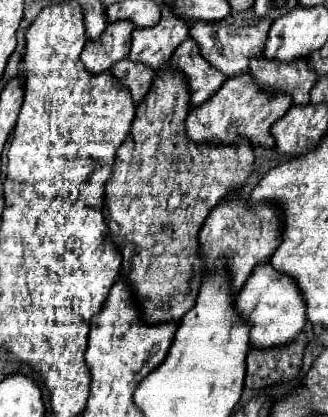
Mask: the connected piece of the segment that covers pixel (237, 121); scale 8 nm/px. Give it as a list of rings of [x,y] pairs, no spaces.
[[[243,73],[241,77],[235,77],[233,81],[225,81],[223,87],[203,105],[193,109],[185,121],[187,137],[195,143],[221,143],[231,145],[239,139],[247,139],[253,145],[261,145],[265,149],[273,147],[273,137],[269,133],[271,125],[281,119],[291,107],[291,97],[287,95],[269,95],[263,93],[249,73]]]

